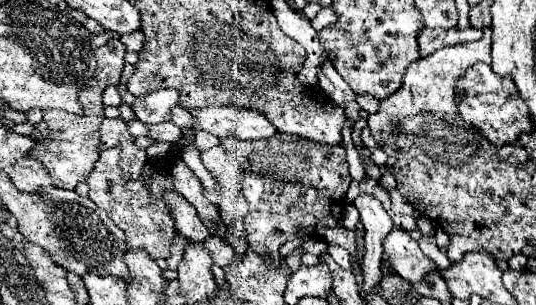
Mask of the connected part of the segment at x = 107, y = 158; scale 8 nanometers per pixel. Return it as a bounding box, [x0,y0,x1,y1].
[87,145,181,259]

